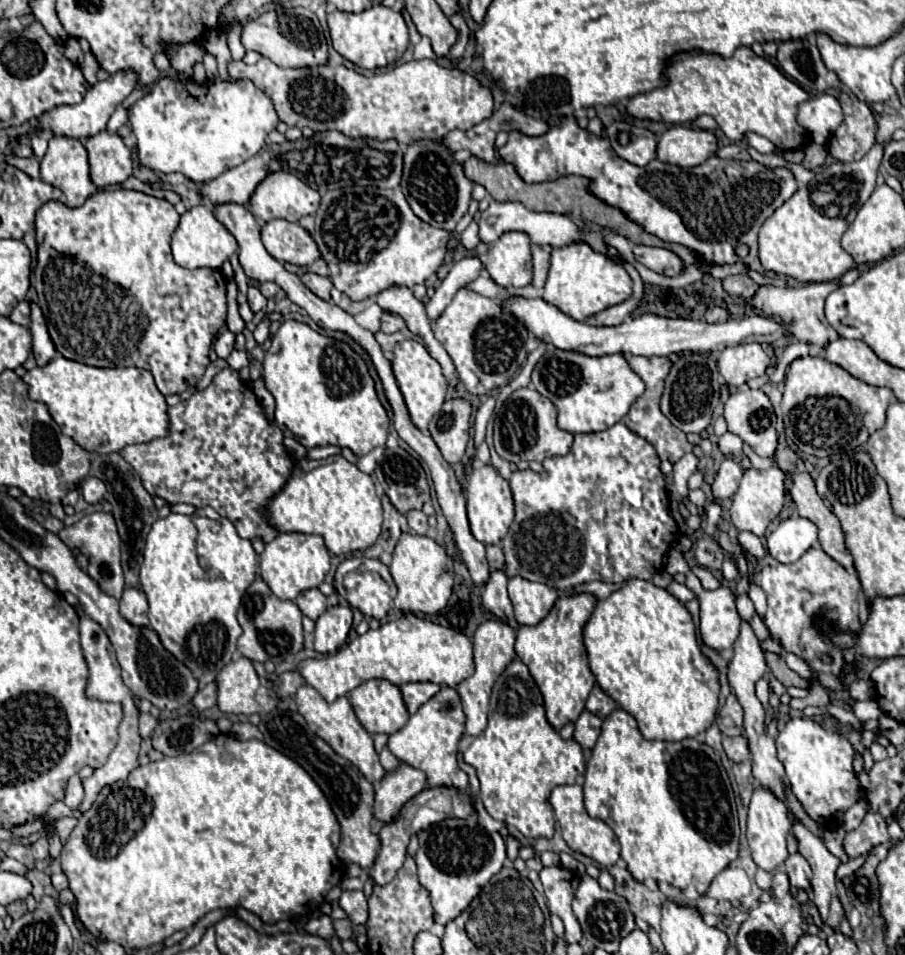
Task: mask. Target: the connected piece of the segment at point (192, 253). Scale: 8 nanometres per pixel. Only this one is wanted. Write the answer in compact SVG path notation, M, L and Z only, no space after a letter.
M208 205L192 207L180 217L180 225L172 237L172 255L178 265L186 269L220 267L236 251L238 251L238 243L234 235L214 217L214 211Z

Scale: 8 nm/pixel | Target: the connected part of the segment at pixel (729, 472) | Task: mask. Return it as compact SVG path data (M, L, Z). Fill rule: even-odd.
M724 459L720 465L720 471L712 483L712 491L714 497L718 499L728 499L736 493L736 487L740 485L744 471L740 467L740 463L736 463L734 459Z

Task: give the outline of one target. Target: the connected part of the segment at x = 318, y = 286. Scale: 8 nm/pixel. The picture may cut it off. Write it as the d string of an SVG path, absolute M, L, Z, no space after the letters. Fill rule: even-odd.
M304 273L302 277L302 283L314 293L318 295L320 299L324 301L330 301L330 291L332 291L332 281L328 277L322 277L322 275L316 275L316 273Z

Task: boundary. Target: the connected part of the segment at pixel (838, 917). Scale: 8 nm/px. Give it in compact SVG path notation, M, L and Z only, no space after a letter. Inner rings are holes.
M792 821L792 833L798 839L798 851L806 857L812 867L812 889L814 889L814 905L824 921L824 925L832 927L834 931L840 929L844 921L844 909L836 893L836 869L840 859L834 857L820 837L814 837L804 825Z

